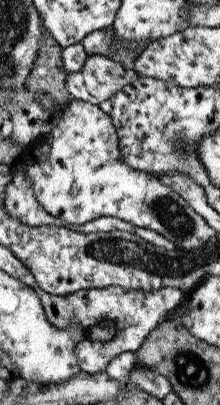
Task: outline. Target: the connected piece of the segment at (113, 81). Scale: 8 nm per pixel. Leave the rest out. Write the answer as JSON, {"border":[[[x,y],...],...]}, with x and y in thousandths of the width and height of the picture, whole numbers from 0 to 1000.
{"border":[[[405,136],[359,178],[300,178],[295,220],[332,244],[482,264],[523,227],[632,193],[605,163],[555,163],[464,136]]]}

